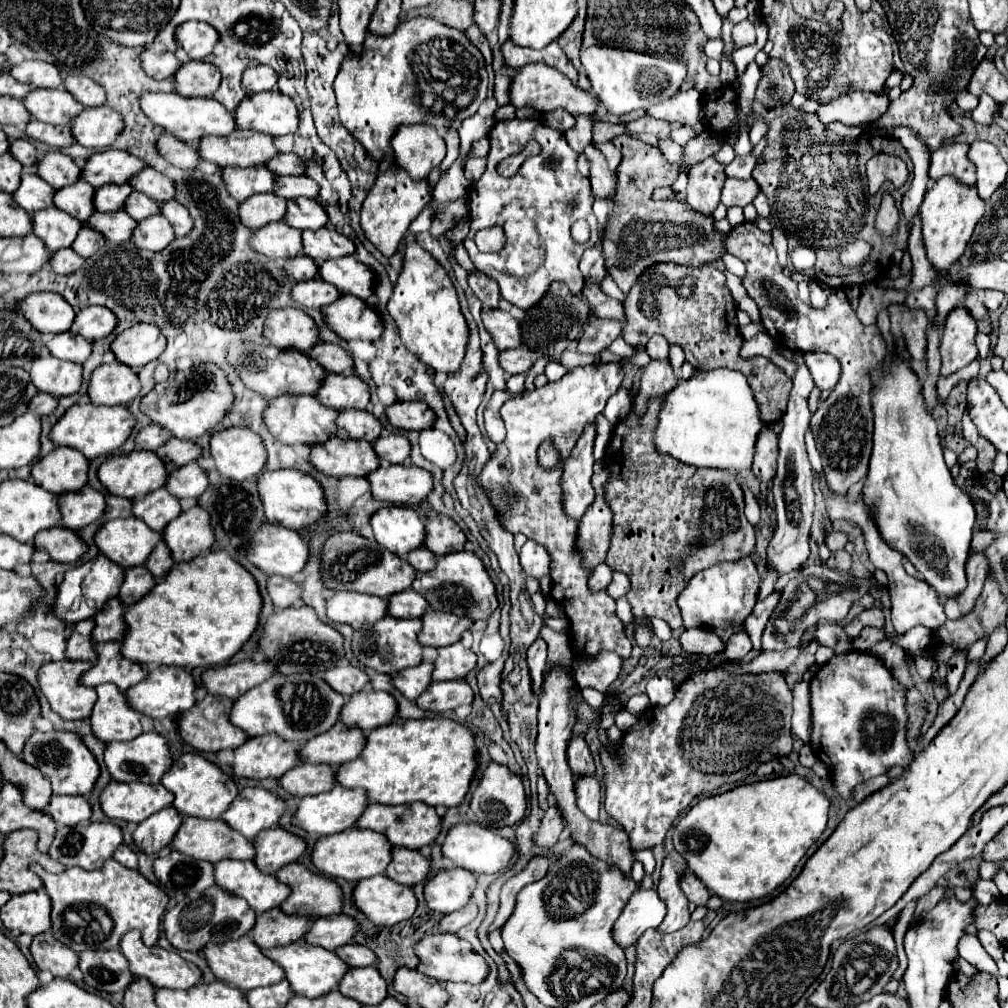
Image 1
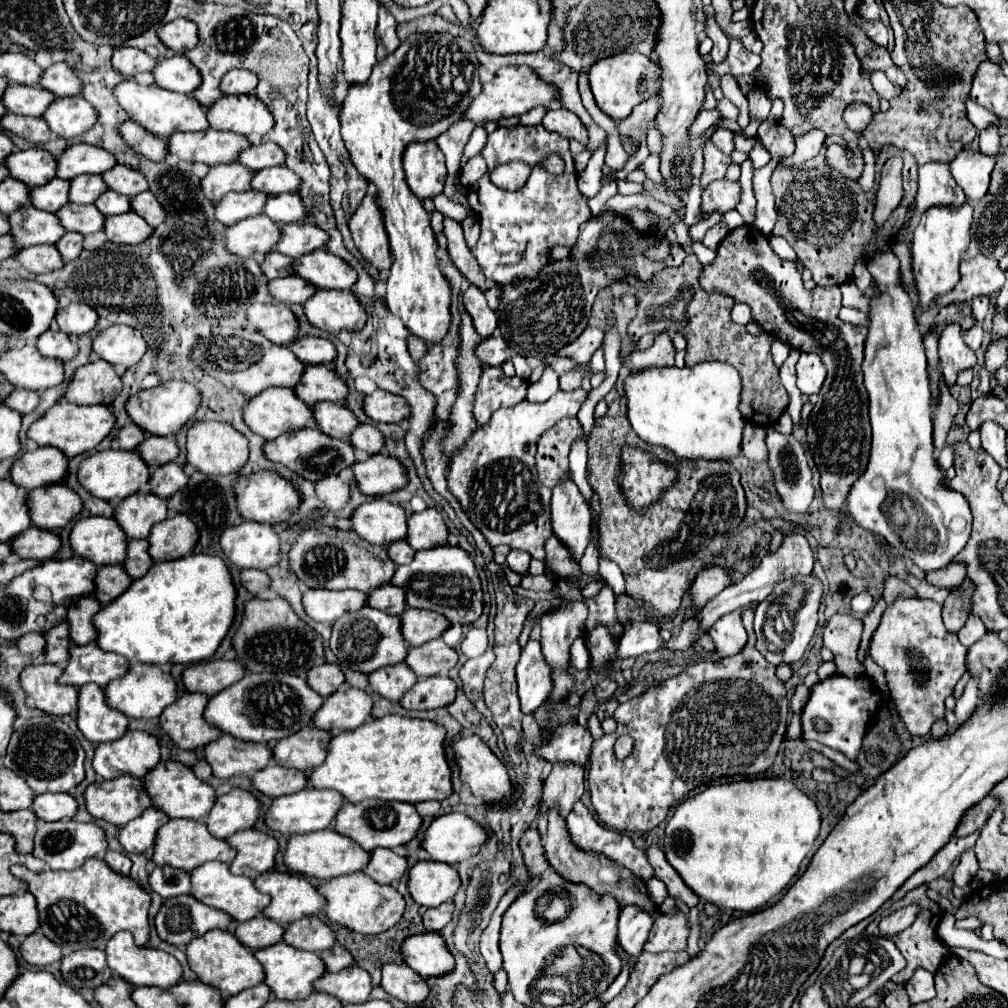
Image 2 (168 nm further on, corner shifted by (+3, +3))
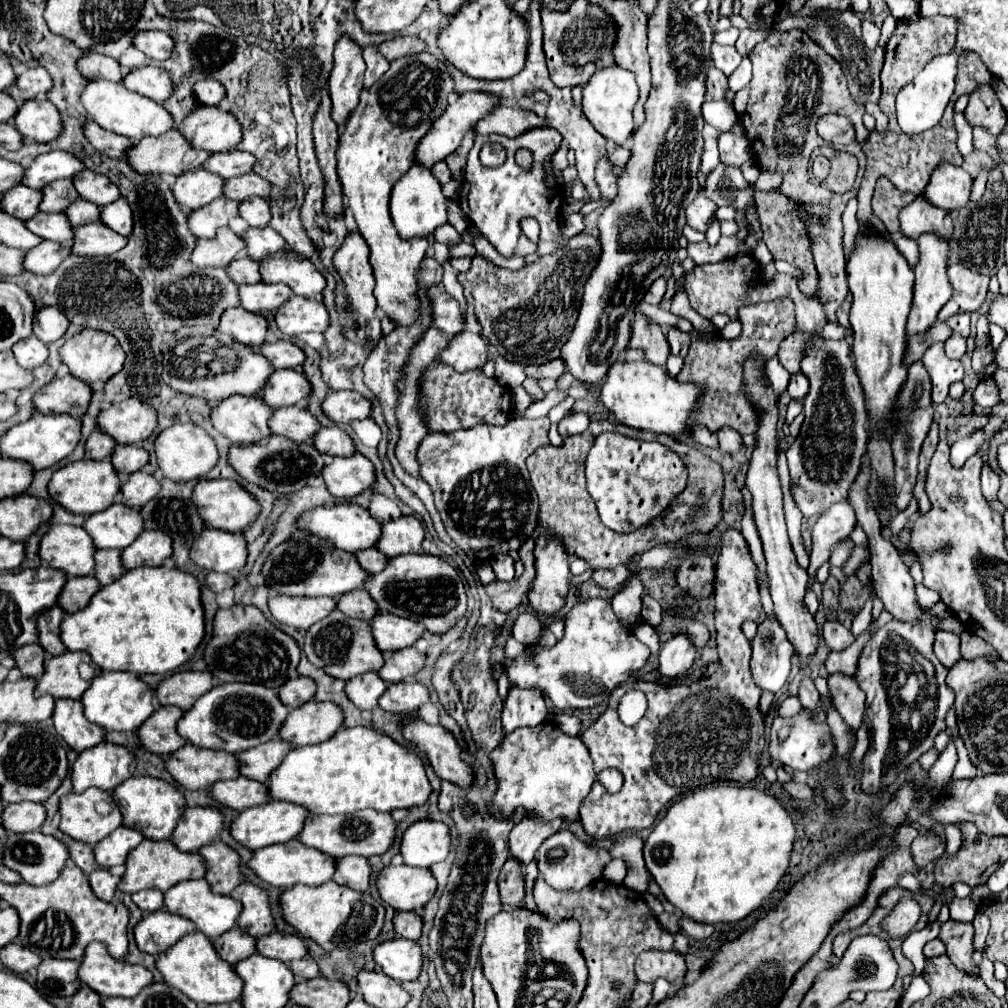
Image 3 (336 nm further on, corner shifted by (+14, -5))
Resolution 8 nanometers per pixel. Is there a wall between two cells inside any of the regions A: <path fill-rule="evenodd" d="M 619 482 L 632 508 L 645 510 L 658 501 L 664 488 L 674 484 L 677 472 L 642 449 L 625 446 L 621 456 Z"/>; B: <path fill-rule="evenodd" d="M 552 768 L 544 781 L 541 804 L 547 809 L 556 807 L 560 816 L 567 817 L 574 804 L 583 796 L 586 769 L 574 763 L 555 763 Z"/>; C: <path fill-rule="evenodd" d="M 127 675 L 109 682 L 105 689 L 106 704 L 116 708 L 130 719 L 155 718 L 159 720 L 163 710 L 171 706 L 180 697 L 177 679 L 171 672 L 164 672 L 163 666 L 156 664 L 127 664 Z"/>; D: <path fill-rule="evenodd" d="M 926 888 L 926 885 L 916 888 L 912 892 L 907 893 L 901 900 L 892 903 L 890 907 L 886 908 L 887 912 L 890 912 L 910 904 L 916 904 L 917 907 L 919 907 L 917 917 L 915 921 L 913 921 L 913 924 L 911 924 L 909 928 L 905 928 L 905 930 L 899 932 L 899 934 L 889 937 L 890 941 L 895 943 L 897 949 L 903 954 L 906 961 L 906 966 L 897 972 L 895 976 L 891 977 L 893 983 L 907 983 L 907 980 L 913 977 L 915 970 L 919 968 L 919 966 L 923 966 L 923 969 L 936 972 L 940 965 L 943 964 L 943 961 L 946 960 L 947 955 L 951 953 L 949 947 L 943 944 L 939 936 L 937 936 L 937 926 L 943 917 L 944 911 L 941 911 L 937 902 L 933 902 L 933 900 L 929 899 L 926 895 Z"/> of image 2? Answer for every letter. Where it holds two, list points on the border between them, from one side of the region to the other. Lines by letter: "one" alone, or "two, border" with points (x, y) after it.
A: one
B: one
C: one
D: one

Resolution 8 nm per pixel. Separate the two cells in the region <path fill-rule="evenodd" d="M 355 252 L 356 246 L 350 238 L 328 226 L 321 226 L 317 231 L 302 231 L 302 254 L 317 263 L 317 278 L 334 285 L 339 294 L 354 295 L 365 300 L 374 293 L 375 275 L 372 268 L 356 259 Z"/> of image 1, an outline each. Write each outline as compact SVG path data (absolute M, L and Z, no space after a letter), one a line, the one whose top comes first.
M321 226L317 231L302 231L302 254L315 263L355 255L355 252L356 246L350 238L328 226Z
M355 255L317 263L317 278L334 285L339 294L354 295L365 300L374 293L375 275L372 268L360 263Z

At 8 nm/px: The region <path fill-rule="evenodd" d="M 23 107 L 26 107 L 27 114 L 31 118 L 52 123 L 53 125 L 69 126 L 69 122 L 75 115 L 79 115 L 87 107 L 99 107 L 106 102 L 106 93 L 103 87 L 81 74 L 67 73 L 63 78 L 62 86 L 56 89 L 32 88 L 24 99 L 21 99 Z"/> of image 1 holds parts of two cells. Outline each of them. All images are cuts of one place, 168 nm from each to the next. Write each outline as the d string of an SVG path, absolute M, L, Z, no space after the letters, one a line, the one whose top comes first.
M67 73L62 82L63 90L69 91L74 99L85 108L99 107L106 102L106 93L103 87L81 74Z
M63 86L56 89L32 88L21 101L31 118L55 126L69 126L72 117L85 109L69 91L63 90Z

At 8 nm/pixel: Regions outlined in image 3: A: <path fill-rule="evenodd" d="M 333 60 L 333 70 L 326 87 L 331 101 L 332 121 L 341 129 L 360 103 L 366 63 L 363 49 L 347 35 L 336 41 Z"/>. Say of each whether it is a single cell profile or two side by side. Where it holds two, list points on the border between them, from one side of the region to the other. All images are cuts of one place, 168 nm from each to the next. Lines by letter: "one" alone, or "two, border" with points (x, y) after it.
A: one

